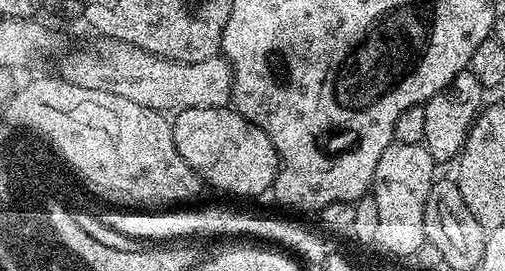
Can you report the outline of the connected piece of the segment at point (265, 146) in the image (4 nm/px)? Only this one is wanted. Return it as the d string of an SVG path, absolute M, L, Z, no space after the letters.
M185 108L173 116L173 142L185 162L203 179L204 185L232 192L235 196L270 193L280 162L273 142L240 112L225 108Z

